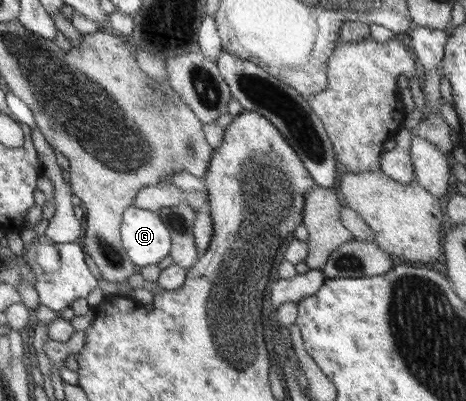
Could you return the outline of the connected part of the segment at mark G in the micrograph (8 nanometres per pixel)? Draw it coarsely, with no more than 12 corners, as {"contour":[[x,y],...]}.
{"contour":[[125,208],[120,240],[140,268],[158,264],[170,237],[157,212]]}

